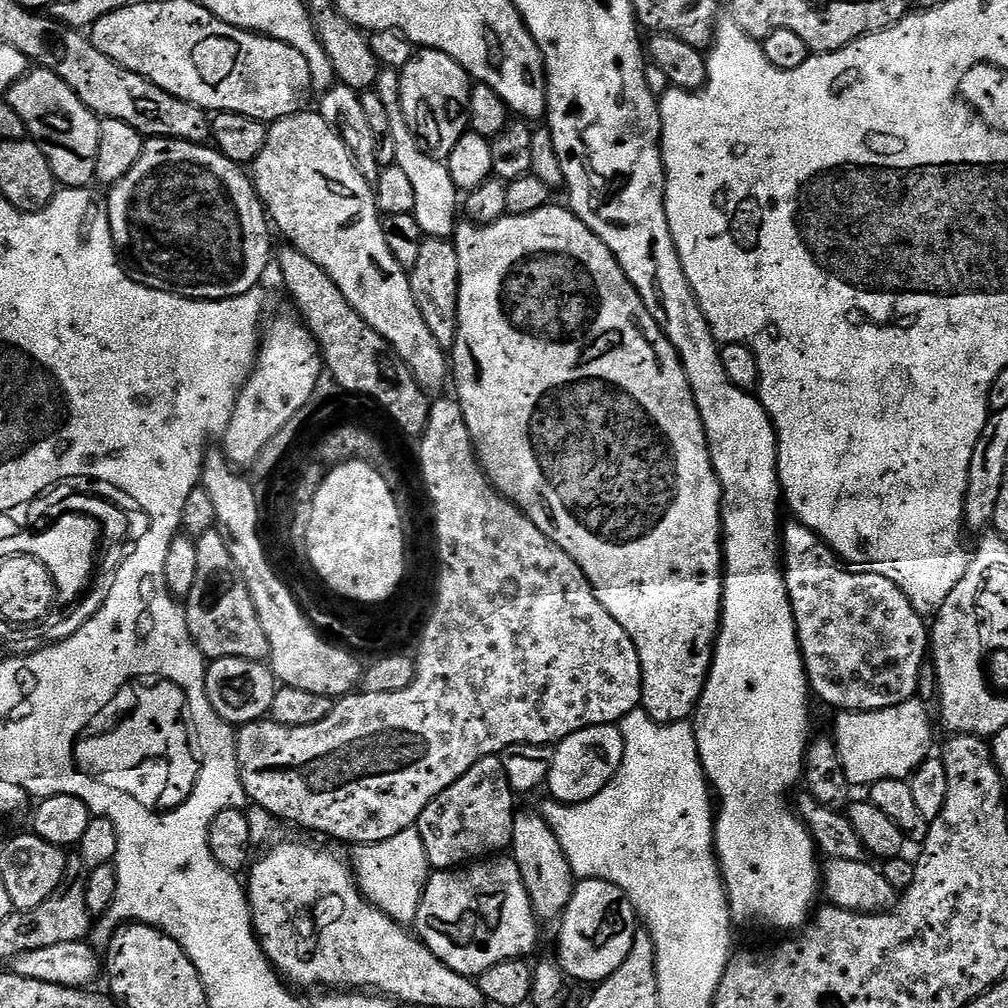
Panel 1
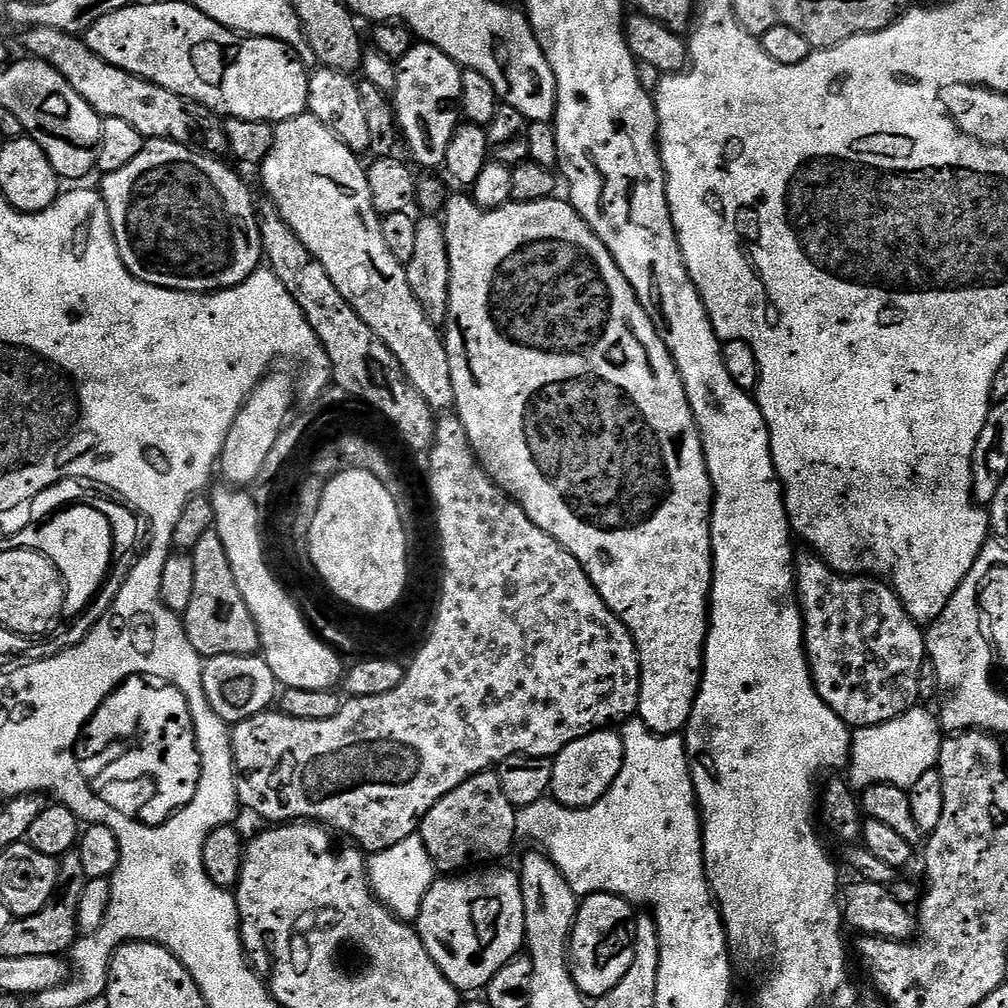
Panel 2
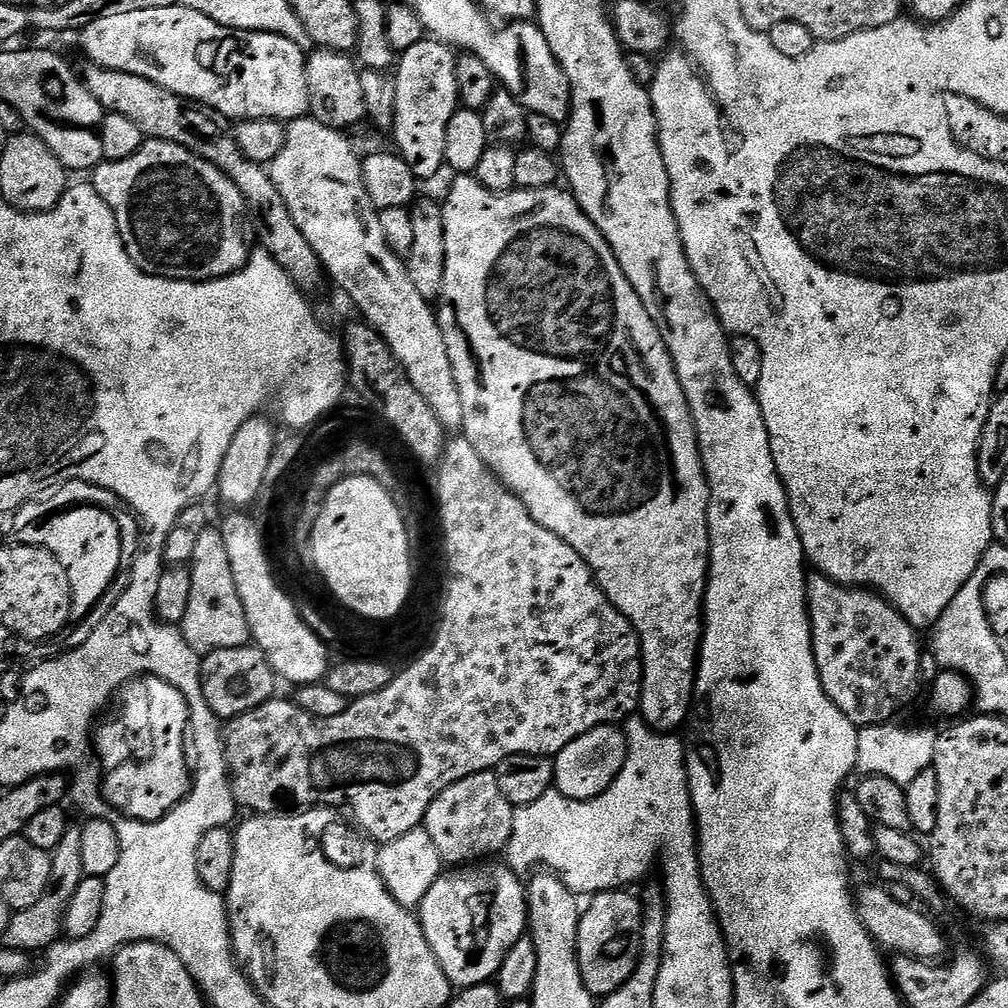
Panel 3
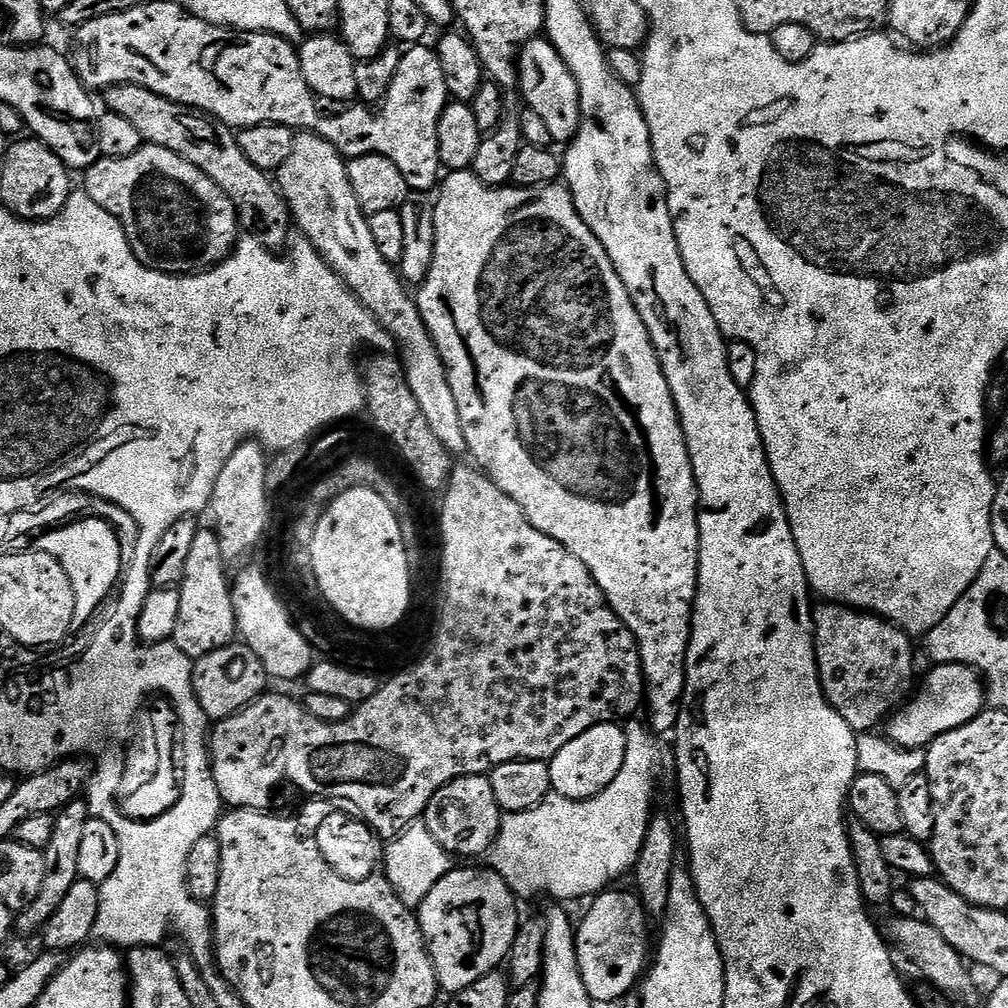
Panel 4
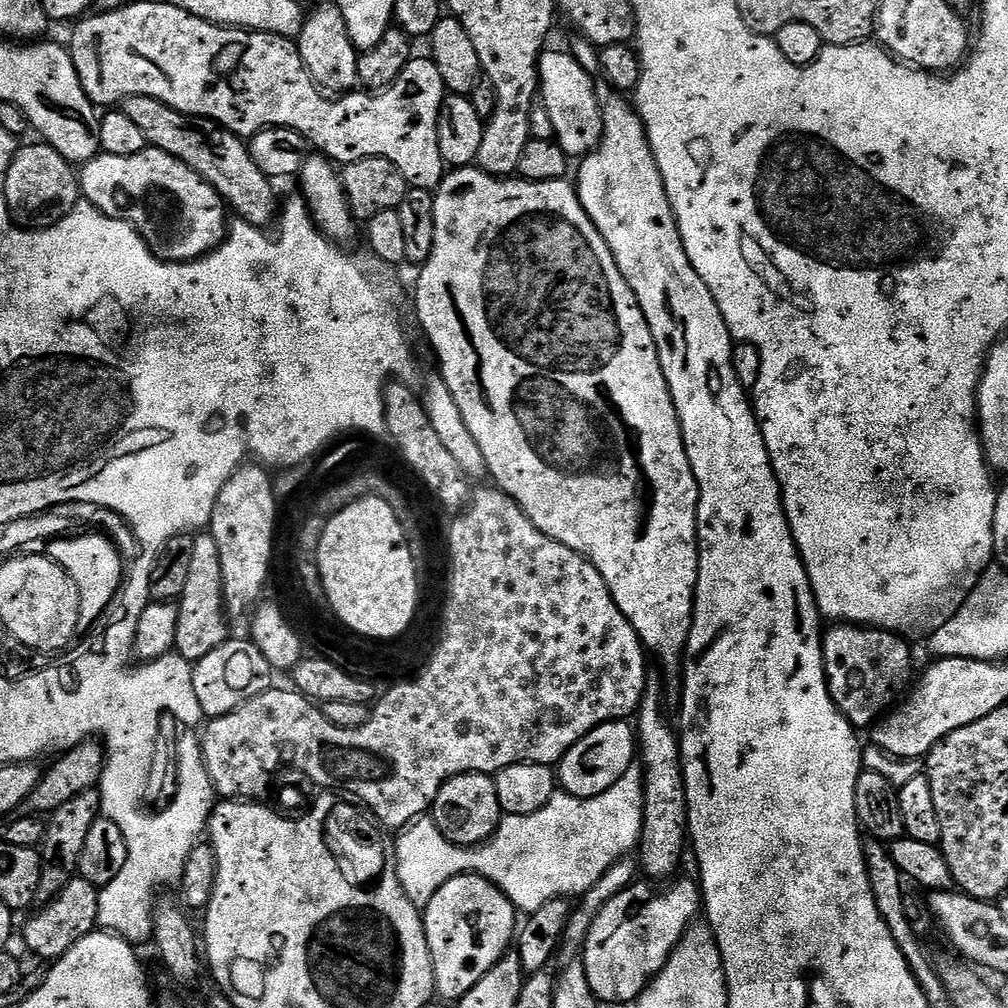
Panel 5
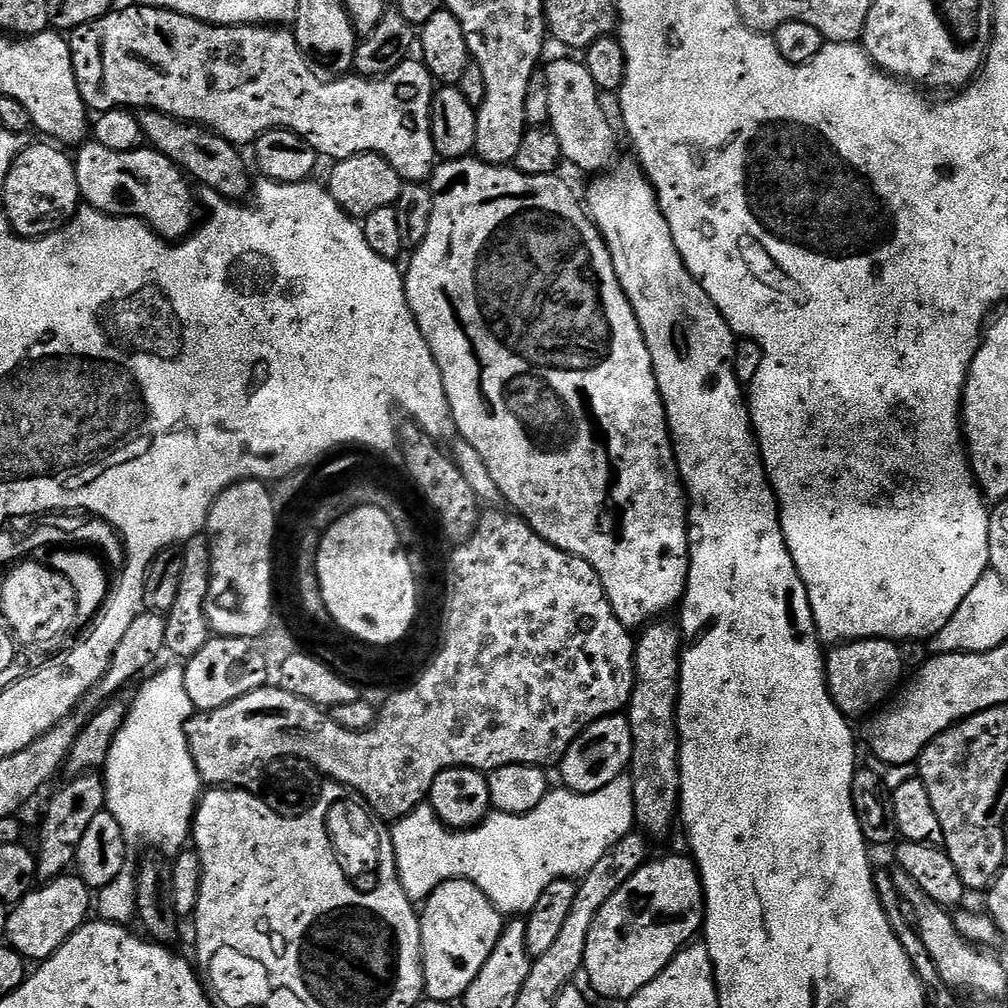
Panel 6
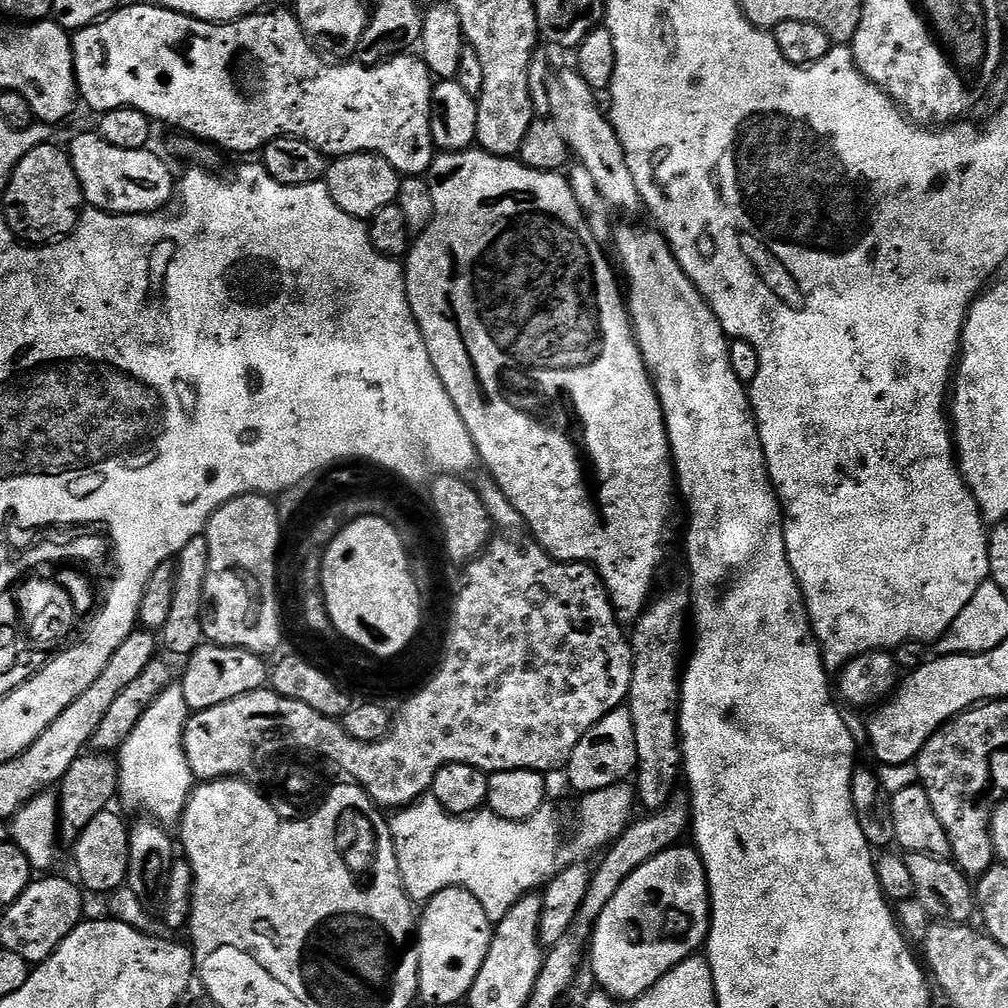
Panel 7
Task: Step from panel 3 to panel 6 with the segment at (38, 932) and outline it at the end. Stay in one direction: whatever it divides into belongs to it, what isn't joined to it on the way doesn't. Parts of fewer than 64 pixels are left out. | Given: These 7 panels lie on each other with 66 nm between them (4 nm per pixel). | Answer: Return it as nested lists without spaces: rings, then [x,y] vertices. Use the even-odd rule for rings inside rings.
[[[100,774],[73,776],[48,800],[44,821],[40,824],[40,848],[36,853],[36,875],[41,881],[57,880],[75,865],[78,846],[90,822],[98,813],[105,811],[108,799],[104,777]]]

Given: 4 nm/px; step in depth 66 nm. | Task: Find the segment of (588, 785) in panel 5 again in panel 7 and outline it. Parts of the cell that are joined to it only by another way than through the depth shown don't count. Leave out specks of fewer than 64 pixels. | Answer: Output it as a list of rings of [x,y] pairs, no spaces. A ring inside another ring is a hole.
[[[627,707],[615,708],[602,722],[598,722],[574,746],[566,765],[568,780],[580,794],[597,792],[615,784],[623,784],[636,771],[636,743],[634,742],[634,722]]]

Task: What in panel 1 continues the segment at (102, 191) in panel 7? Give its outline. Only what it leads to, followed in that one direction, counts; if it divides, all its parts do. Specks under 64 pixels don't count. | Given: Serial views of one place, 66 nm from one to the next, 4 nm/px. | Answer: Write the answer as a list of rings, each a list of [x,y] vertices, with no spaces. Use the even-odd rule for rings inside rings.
[[[164,136],[145,139],[144,149],[138,158],[138,162],[134,162],[134,166],[118,183],[111,185],[107,189],[108,196],[106,192],[108,221],[112,231],[112,240],[116,244],[117,249],[123,253],[126,260],[126,255],[128,255],[129,261],[127,260],[127,263],[129,265],[132,263],[141,272],[141,274],[139,273],[141,277],[149,276],[149,278],[144,278],[155,282],[157,285],[167,286],[172,290],[179,290],[181,293],[191,296],[194,300],[225,300],[226,298],[234,298],[253,291],[259,285],[256,283],[263,278],[264,271],[268,268],[268,259],[271,256],[273,259],[273,233],[270,231],[270,221],[267,212],[264,211],[264,204],[256,192],[253,177],[249,173],[247,176],[244,172],[247,171],[241,165],[235,164],[230,158],[226,158],[223,154],[217,152],[215,147],[208,144],[191,144],[189,140],[168,140]]]

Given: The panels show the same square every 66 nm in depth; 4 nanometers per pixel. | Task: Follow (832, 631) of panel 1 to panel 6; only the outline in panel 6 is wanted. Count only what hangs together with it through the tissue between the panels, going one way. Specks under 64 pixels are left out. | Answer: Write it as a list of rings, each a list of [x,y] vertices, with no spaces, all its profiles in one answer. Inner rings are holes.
[[[849,640],[835,645],[827,653],[828,693],[845,716],[867,717],[893,699],[906,676],[900,649],[901,645],[895,640]]]

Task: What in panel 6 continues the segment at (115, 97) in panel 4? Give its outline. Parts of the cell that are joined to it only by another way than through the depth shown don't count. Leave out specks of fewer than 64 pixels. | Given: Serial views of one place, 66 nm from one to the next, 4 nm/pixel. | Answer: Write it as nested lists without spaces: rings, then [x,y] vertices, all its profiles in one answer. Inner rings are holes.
[[[153,108],[143,109],[139,118],[147,143],[155,151],[170,158],[170,162],[178,165],[181,172],[191,177],[197,185],[205,184],[203,187],[207,191],[216,192],[233,202],[243,201],[247,192],[249,195],[248,168],[240,157],[241,149],[237,145],[231,144],[216,132],[203,128],[201,124],[189,124],[187,120],[179,120],[165,112],[155,112]]]

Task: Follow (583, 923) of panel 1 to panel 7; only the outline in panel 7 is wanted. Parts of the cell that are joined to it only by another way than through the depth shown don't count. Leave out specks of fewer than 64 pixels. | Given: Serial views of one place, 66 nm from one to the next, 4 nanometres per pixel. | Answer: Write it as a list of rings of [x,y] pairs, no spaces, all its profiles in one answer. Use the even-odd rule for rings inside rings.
[[[684,847],[667,848],[662,854],[650,858],[650,862],[638,866],[638,870],[634,870],[634,874],[630,874],[630,878],[626,878],[626,882],[622,882],[622,886],[618,886],[618,894],[614,894],[614,898],[610,898],[610,902],[606,902],[606,910],[602,910],[596,927],[592,930],[590,935],[590,964],[592,960],[592,972],[596,975],[597,982],[600,983],[597,985],[608,995],[616,997],[621,1002],[627,1002],[627,1000],[628,1002],[635,1002],[639,996],[652,989],[667,972],[674,970],[674,966],[678,966],[684,960],[689,960],[691,956],[697,955],[705,947],[708,938],[708,925],[712,923],[712,906],[708,899],[708,875],[704,869],[702,858],[695,847]]]

